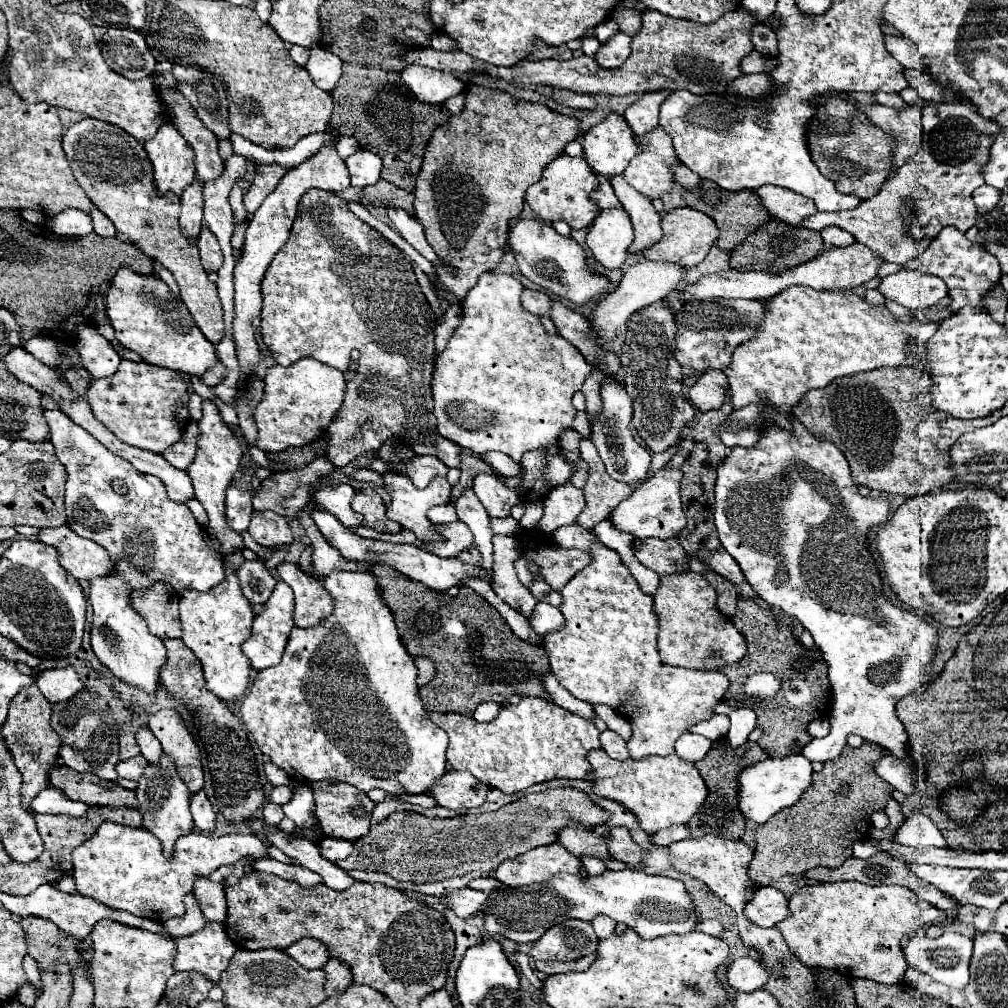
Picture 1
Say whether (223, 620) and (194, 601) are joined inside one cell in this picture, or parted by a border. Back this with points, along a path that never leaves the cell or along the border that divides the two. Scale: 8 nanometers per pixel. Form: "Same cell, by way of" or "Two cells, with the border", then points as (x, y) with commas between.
Same cell, by way of (211, 603)

